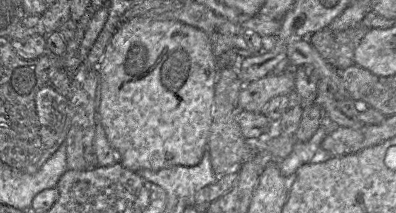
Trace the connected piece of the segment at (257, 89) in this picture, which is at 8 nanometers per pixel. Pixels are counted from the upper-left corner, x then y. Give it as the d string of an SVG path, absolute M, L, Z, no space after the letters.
M291 69L271 73L258 80L244 83L239 93L238 109L261 112L264 105L275 96L285 96L295 90L295 79Z

